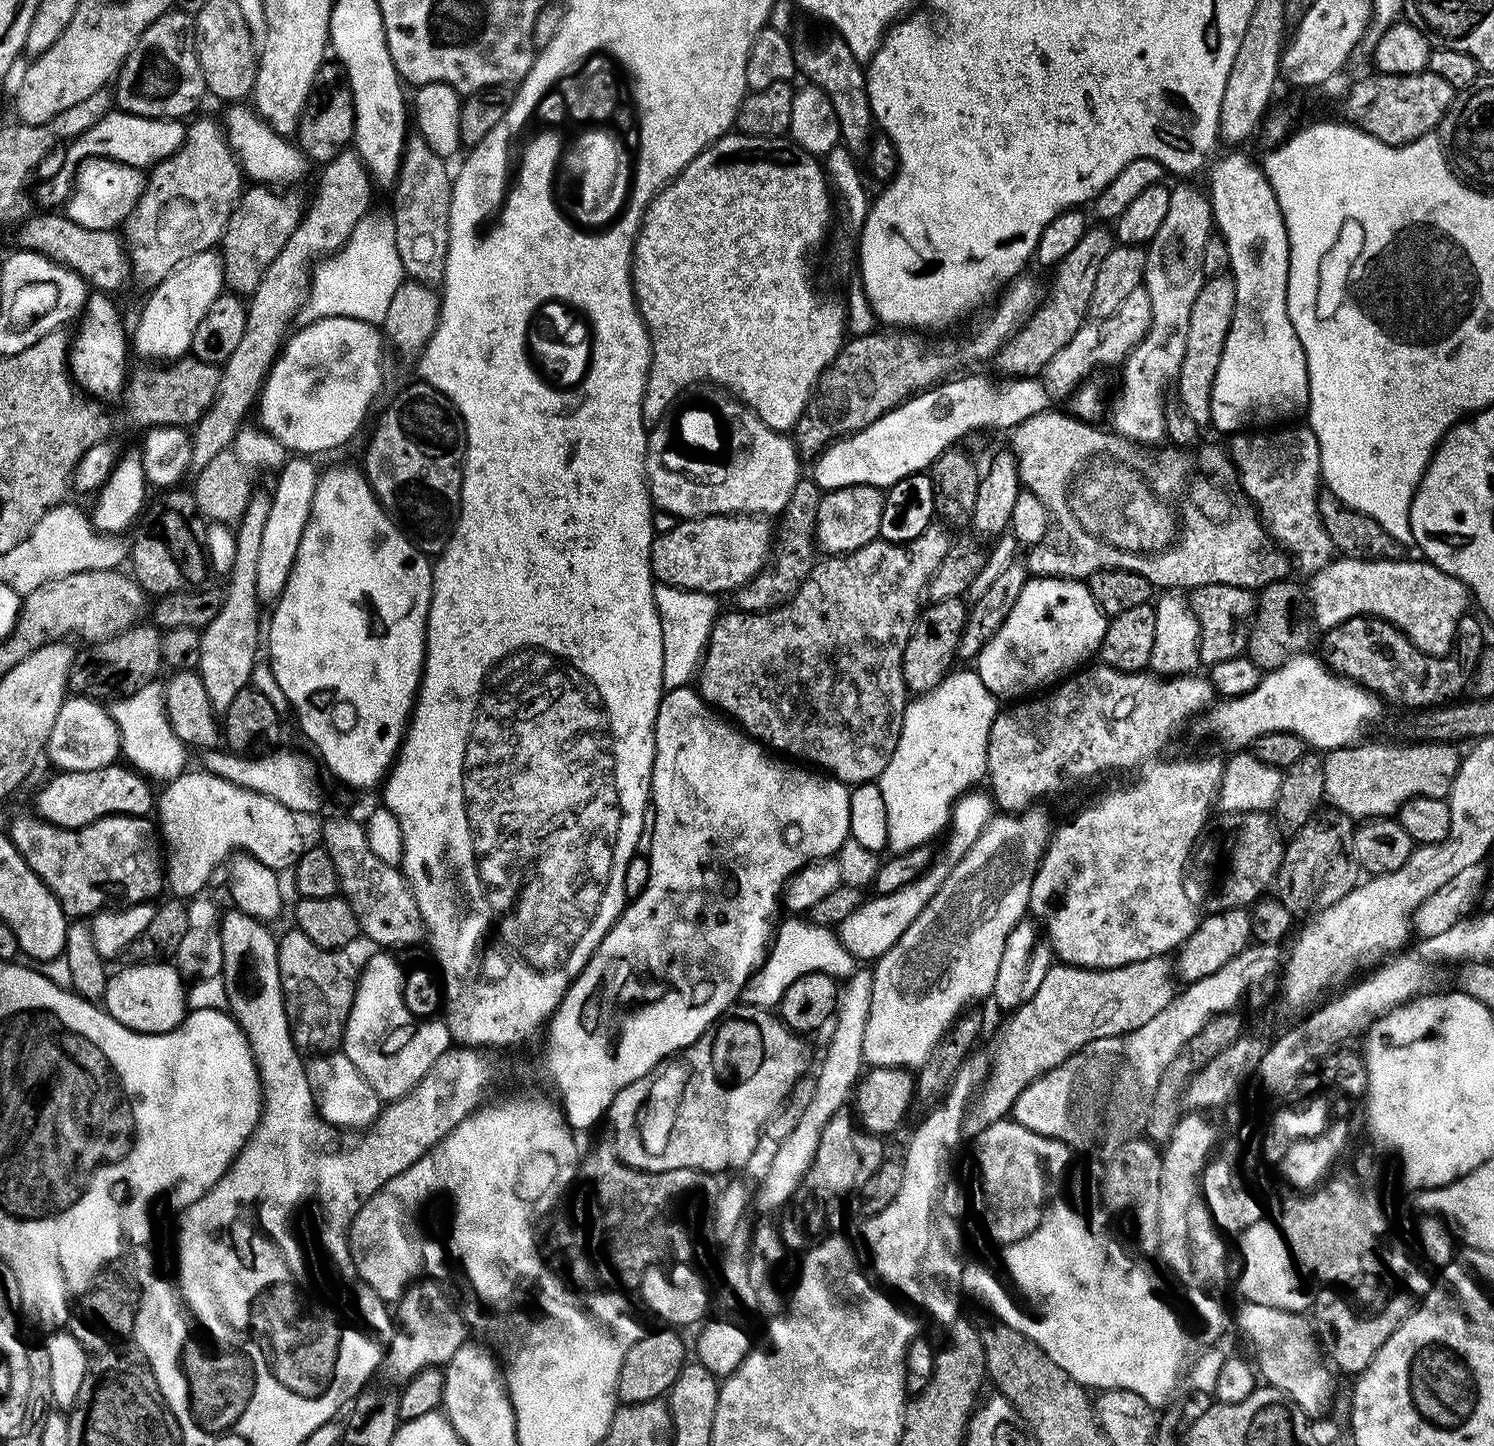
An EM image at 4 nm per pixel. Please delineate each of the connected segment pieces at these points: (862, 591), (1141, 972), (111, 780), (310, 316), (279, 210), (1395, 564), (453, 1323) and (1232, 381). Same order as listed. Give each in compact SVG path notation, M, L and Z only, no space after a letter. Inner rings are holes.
M932 523L917 540L911 540L908 544L891 544L888 540L877 538L858 550L845 552L843 556L828 556L821 559L812 565L812 573L800 583L800 588L795 594L789 596L783 604L769 608L767 612L741 612L739 610L731 610L732 612L726 614L724 612L712 625L707 648L704 649L703 657L698 665L700 695L713 709L727 714L741 729L749 731L754 740L793 761L815 766L834 777L835 780L841 780L843 784L849 786L879 781L882 770L886 770L898 746L898 738L902 730L906 687L900 673L900 662L906 650L906 642L916 624L916 617L922 611L920 599L925 599L928 584L939 563L942 562L942 558L946 557L950 545L950 537L948 538L947 532L949 529L939 528L939 526L944 527L939 523ZM864 656L868 658L872 656L874 658L872 664L878 670L864 670Z
M1167 955L1117 968L1079 968L1063 962L1053 963L1034 998L1015 1009L1005 1022L996 1040L996 1060L994 1056L988 1079L974 1100L974 1116L976 1112L984 1126L1005 1119L1028 1086L1042 1078L1042 1074L1062 1066L1066 1058L1090 1042L1146 1026L1154 1014L1166 1010L1176 999L1176 984L1174 964Z
M117 762L109 768L85 772L57 771L36 796L35 815L59 828L81 828L104 816L148 816L154 808L154 792L140 772Z
M369 212L359 220L338 252L323 257L313 267L308 298L297 312L299 325L312 324L326 317L353 317L368 323L383 323L390 301L406 277L398 257L391 213L375 212Z
M251 185L241 195L241 201L231 214L227 233L222 241L225 259L225 283L237 295L248 296L257 288L262 274L281 253L282 246L300 224L304 204L290 194L280 194L269 185Z
M1336 558L1336 559L1333 559L1332 563L1326 565L1326 567L1323 568L1322 570L1318 570L1317 572L1311 573L1310 580L1312 580L1312 585L1310 585L1310 586L1307 585L1306 596L1307 596L1307 599L1310 601L1310 604L1311 604L1311 600L1312 600L1312 616L1313 617L1311 616L1311 619L1314 621L1314 624L1315 624L1314 619L1316 619L1317 626L1320 627L1321 630L1327 630L1330 628L1339 628L1340 625L1346 623L1346 621L1348 621L1348 620L1353 620L1353 618L1356 616L1367 616L1369 618L1375 618L1377 620L1387 620L1389 624L1393 624L1394 627L1396 627L1396 628L1400 629L1400 631L1406 633L1406 635L1408 635L1408 637L1410 638L1410 642L1412 643L1413 648L1417 648L1417 650L1419 650L1420 652L1423 652L1424 655L1439 656L1441 658L1447 657L1449 655L1449 653L1451 653L1448 651L1451 650L1452 643L1454 643L1456 640L1456 627L1459 626L1460 619L1463 618L1464 611L1466 611L1468 608L1468 600L1469 600L1469 604L1470 604L1470 593L1468 591L1468 587L1465 586L1465 584L1463 582L1461 582L1461 580L1459 580L1458 578L1454 578L1450 574L1446 574L1444 571L1442 571L1441 568L1434 567L1433 564L1428 563L1428 561L1423 558L1417 558L1417 560L1408 560L1408 559L1409 558L1401 558L1399 560L1349 560L1347 558Z
M421 1279L394 1308L395 1328L392 1340L382 1352L382 1376L403 1386L413 1376L427 1368L440 1368L450 1362L454 1352L466 1342L466 1316L460 1313L454 1297L440 1280Z
M1218 160L1208 172L1206 195L1212 202L1215 231L1229 248L1228 268L1237 288L1237 308L1213 380L1210 424L1220 432L1236 434L1251 420L1284 422L1287 416L1296 416L1299 412L1301 415L1308 407L1308 363L1288 313L1288 231L1263 167L1252 160Z

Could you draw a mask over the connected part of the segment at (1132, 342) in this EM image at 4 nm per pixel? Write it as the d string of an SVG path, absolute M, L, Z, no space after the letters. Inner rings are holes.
M1143 286L1131 291L1123 300L1122 306L1114 310L1114 314L1101 320L1089 319L1078 330L1078 334L1074 334L1074 338L1066 342L1066 346L1062 346L1062 350L1058 350L1054 358L1050 358L1048 367L1044 369L1042 376L1049 393L1056 395L1057 392L1058 395L1067 397L1077 385L1093 375L1095 368L1104 368L1107 364L1119 365L1134 350L1134 346L1142 342L1151 321L1150 294Z

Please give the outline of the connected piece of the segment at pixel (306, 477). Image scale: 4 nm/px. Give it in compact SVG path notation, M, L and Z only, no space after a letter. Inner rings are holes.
M289 459L276 476L276 489L271 489L272 505L266 526L263 527L262 546L258 555L257 598L260 602L279 600L296 561L298 542L302 542L302 530L306 530L306 522L312 516L318 468L308 460L311 459Z

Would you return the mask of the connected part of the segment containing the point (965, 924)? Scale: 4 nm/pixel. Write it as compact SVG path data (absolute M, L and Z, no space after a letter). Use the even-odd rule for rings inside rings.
M1029 806L1019 814L993 815L982 834L978 834L974 846L966 850L957 864L949 867L948 877L934 898L930 898L922 914L910 922L910 930L906 930L906 934L902 934L902 938L898 938L898 942L894 942L894 946L890 946L890 950L886 950L875 963L873 1000L862 1042L864 1059L869 1065L919 1069L928 1063L932 1052L952 1031L952 1025L965 1009L980 1002L983 996L992 996L1006 938L1017 922L1025 919L1030 886L1053 831L1054 823L1040 806Z

